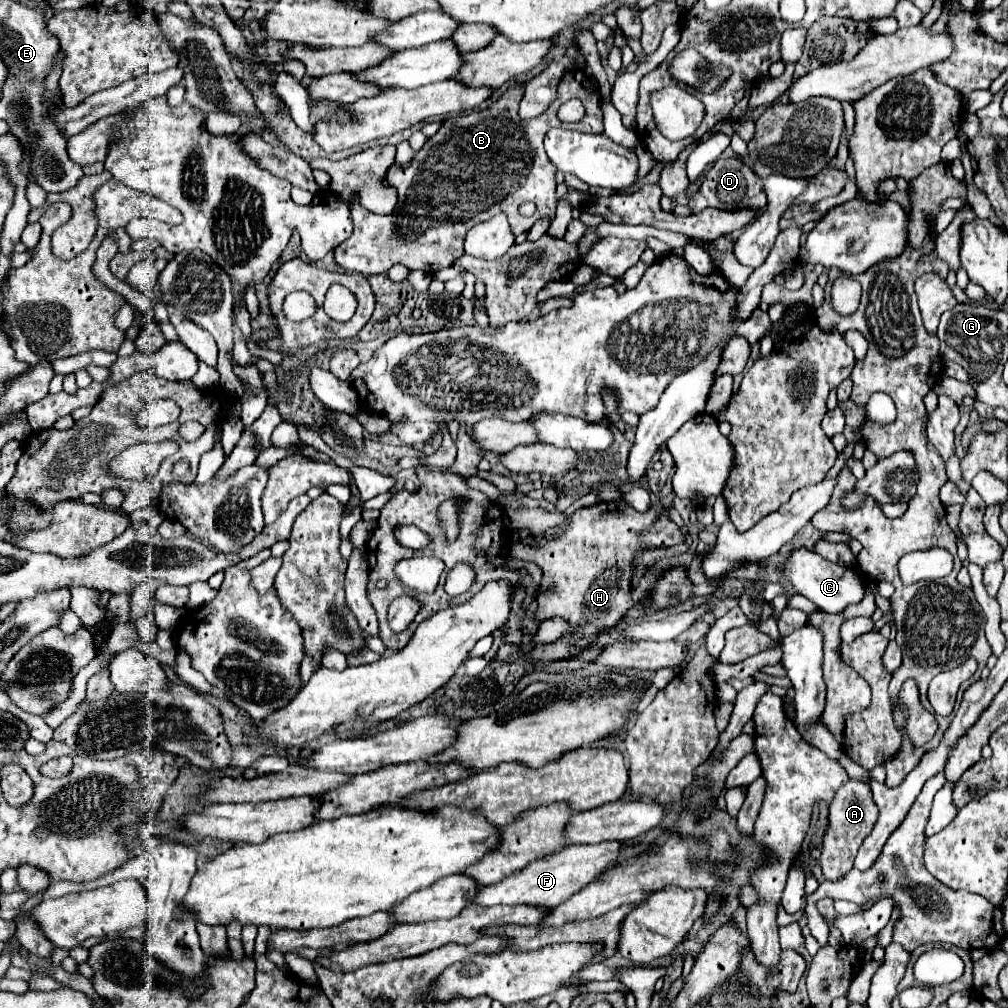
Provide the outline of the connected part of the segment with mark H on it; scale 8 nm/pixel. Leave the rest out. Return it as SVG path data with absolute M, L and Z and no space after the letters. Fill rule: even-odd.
M621 499L619 501L605 501L605 503L599 503L597 507L581 507L571 517L565 517L565 513L551 513L547 509L541 509L541 507L537 507L537 509L507 509L505 511L505 521L511 527L533 531L533 539L539 541L537 549L523 542L512 544L510 555L523 559L523 561L537 563L543 569L543 583L545 585L541 585L541 587L547 587L547 583L549 583L549 587L555 587L555 591L541 591L537 595L537 619L543 621L543 619L549 619L549 617L557 615L557 617L569 619L571 625L581 627L577 631L577 635L565 635L557 643L535 647L529 653L529 661L531 659L551 661L551 659L561 659L561 657L575 655L575 651L579 647L587 645L589 641L593 641L597 637L595 635L597 629L617 625L621 615L627 609L631 609L631 603L633 603L629 591L631 591L631 561L633 561L635 551L643 549L643 547L671 547L671 545L679 545L679 543L685 541L685 535L681 533L681 529L667 519L667 513L663 509L659 509L659 511L649 509L645 513L639 513L639 511L631 509ZM545 529L559 529L561 533L559 533L557 539L545 539L543 537Z

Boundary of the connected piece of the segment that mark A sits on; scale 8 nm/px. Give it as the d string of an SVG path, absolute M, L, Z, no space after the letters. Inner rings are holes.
M847 781L837 791L833 803L829 805L829 829L823 837L823 849L821 849L821 867L825 879L839 881L845 877L845 873L851 871L855 853L859 851L863 837L867 837L867 833L871 833L871 829L875 827L875 817L879 817L879 809L875 809L871 789L865 783Z

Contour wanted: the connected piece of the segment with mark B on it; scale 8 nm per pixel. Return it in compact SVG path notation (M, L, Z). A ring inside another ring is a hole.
M567 71L559 83L557 89L557 99L549 105L549 109L533 119L521 119L517 115L517 107L521 101L521 87L511 87L503 93L503 97L495 103L491 103L487 109L469 113L469 115L457 115L445 119L443 127L427 139L427 143L417 151L417 155L407 163L407 165L391 165L387 171L387 183L397 187L399 191L399 201L397 209L391 215L375 215L361 205L351 205L351 215L353 215L353 235L343 241L335 249L335 261L355 273L383 273L387 271L393 263L403 263L411 271L419 269L425 273L435 273L443 267L451 267L461 255L463 255L463 239L467 231L481 223L487 221L499 213L505 213L511 229L515 235L527 231L539 217L555 217L555 165L549 161L545 149L543 149L543 137L549 129L553 127L567 127L575 129L581 133L601 133L603 131L603 111L601 111L601 95L599 89L593 81L583 71ZM577 97L583 101L587 115L583 121L575 125L563 125L557 121L555 113L561 103L567 99ZM525 201L533 201L537 205L537 211L531 217L523 217L519 213L519 207Z

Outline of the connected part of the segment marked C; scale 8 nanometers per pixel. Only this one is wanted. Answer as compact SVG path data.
M793 547L789 557L785 559L785 563L781 565L779 575L783 577L783 581L787 585L791 585L795 589L795 593L807 597L825 613L843 611L847 605L859 603L863 599L863 593L865 593L863 577L859 575L859 571L831 563L829 559L817 555L815 551L811 551L807 547Z

